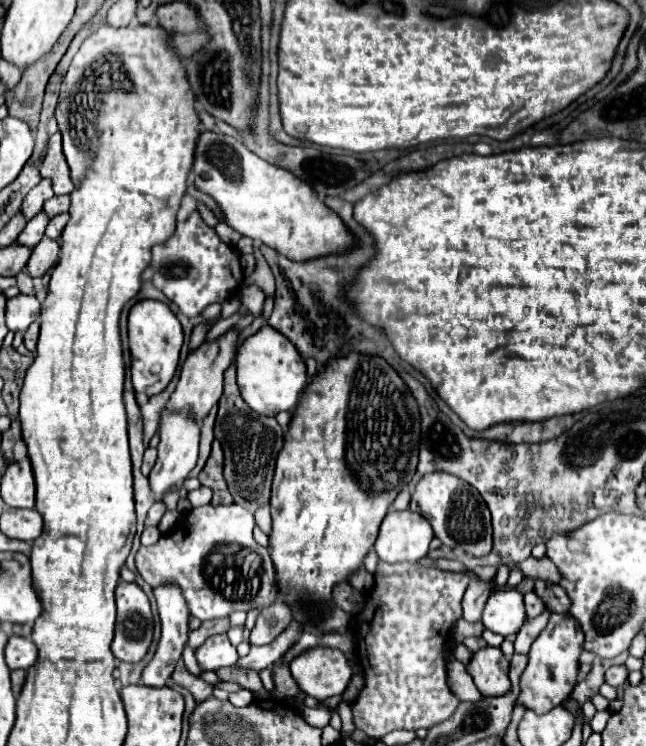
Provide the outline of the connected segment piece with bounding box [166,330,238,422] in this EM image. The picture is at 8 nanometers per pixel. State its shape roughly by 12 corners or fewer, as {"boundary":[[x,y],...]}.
{"boundary":[[238,332],[190,352],[166,408],[204,422]]}

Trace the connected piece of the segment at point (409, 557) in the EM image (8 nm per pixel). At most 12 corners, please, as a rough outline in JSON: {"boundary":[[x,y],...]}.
{"boundary":[[410,510],[388,512],[374,550],[388,564],[428,554],[432,526]]}

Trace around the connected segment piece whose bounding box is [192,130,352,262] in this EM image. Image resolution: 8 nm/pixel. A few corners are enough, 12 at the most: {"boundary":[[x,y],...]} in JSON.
{"boundary":[[200,132],[192,176],[224,222],[300,262],[344,252],[304,180]]}

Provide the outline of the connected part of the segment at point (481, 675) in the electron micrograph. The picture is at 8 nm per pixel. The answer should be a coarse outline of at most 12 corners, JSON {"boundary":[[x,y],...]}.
{"boundary":[[500,648],[474,652],[466,670],[482,696],[510,690]]}

